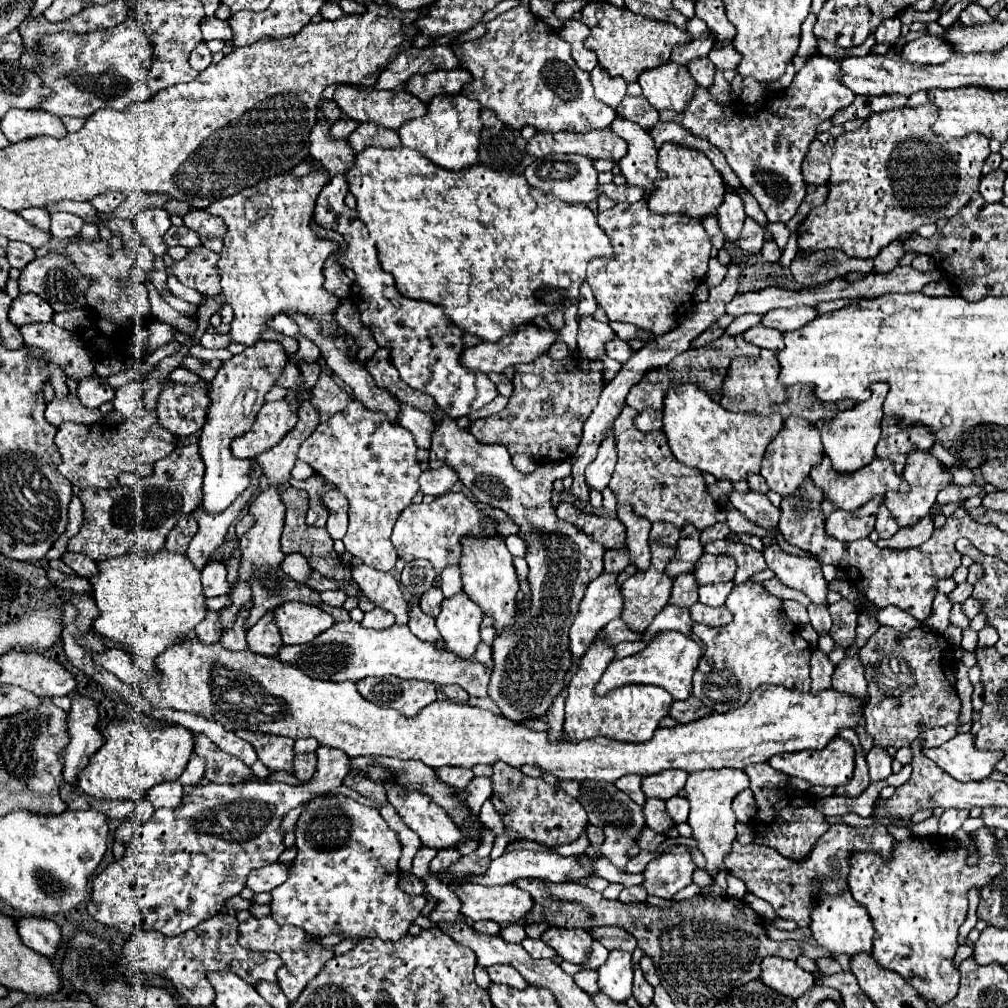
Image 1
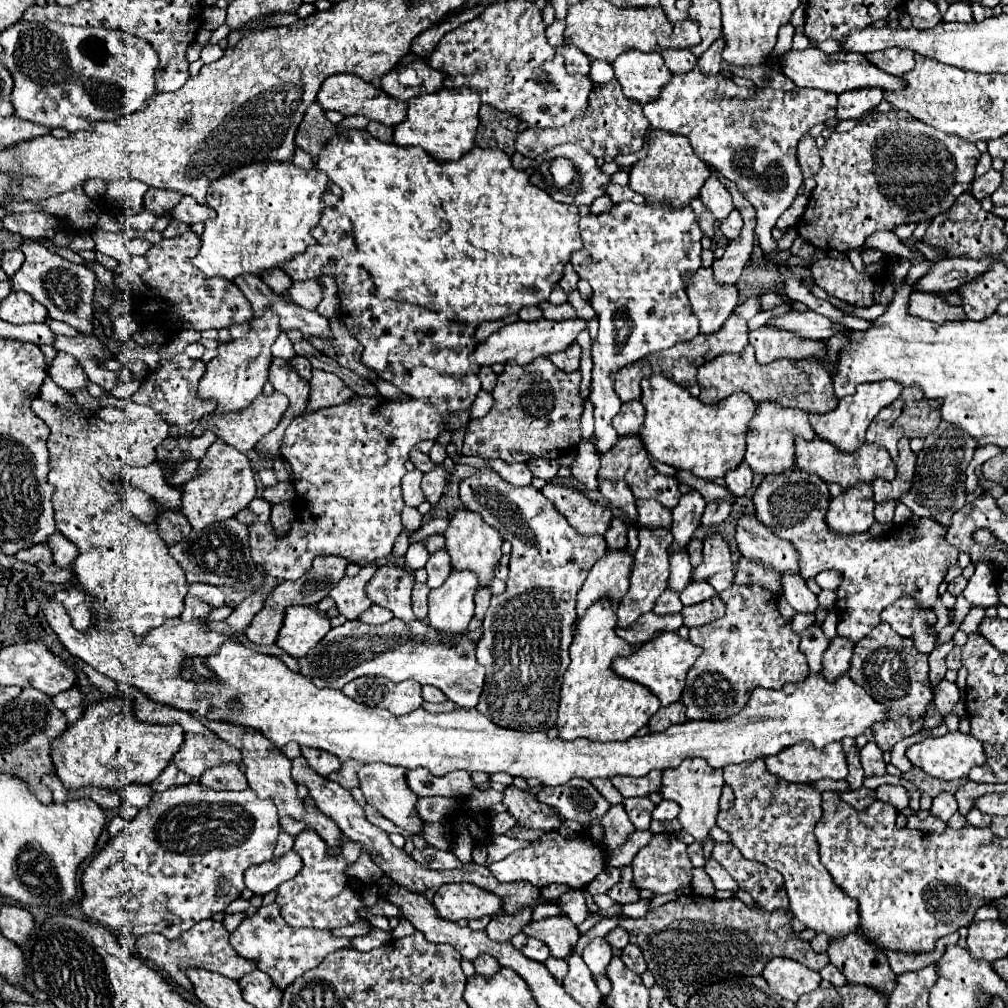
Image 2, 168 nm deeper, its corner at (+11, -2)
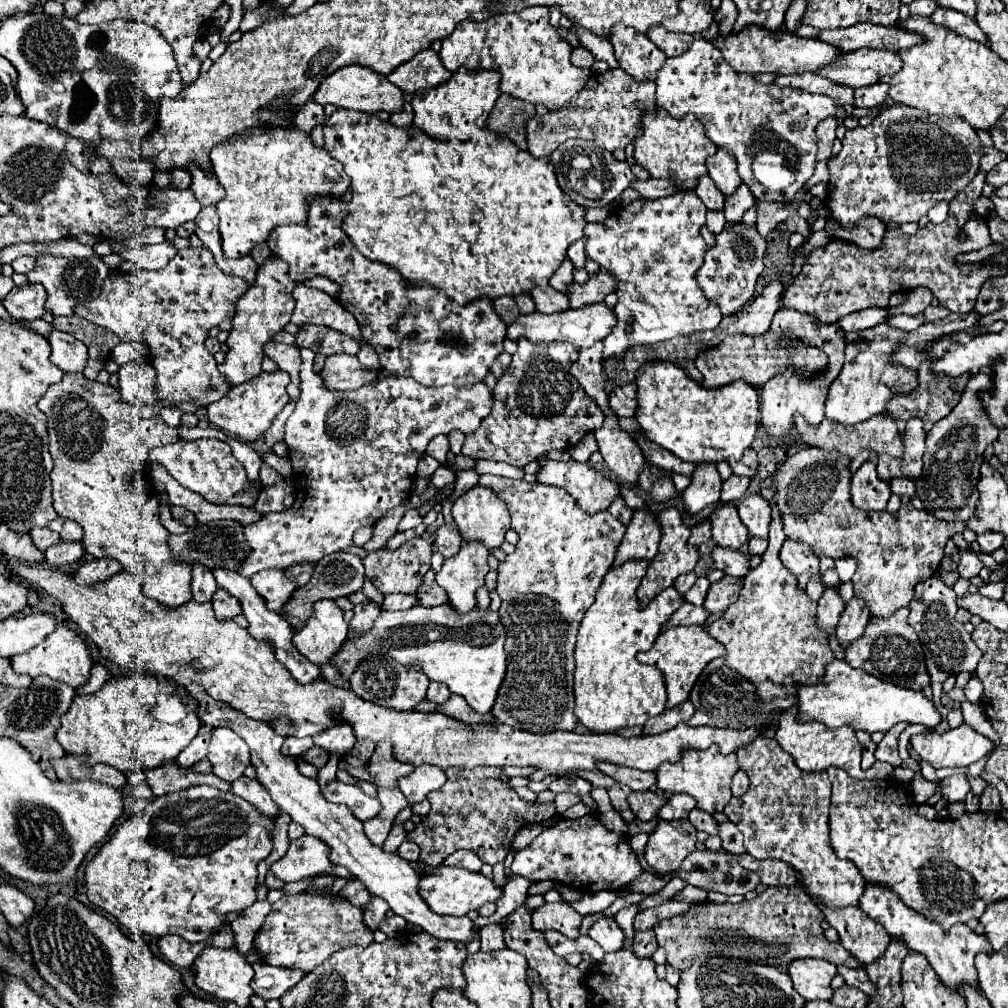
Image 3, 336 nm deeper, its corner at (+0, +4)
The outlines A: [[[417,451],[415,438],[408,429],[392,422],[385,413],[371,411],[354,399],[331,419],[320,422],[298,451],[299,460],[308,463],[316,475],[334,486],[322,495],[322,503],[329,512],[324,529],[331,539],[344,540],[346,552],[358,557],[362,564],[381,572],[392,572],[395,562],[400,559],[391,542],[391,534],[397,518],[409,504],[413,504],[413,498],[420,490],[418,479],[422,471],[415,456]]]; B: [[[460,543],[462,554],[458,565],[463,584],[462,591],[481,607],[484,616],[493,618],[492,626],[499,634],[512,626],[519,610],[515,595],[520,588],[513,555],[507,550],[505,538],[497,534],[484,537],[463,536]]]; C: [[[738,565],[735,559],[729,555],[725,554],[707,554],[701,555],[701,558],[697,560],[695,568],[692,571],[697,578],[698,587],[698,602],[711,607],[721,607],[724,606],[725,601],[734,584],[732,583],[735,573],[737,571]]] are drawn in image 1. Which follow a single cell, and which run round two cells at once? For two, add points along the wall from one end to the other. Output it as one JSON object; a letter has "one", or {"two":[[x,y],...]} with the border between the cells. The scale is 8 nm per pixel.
{"A":{"two":[[334,488],[339,490],[347,501],[347,528],[344,539]]},"B":"one","C":{"two":[[731,581],[710,582],[699,585]]}}

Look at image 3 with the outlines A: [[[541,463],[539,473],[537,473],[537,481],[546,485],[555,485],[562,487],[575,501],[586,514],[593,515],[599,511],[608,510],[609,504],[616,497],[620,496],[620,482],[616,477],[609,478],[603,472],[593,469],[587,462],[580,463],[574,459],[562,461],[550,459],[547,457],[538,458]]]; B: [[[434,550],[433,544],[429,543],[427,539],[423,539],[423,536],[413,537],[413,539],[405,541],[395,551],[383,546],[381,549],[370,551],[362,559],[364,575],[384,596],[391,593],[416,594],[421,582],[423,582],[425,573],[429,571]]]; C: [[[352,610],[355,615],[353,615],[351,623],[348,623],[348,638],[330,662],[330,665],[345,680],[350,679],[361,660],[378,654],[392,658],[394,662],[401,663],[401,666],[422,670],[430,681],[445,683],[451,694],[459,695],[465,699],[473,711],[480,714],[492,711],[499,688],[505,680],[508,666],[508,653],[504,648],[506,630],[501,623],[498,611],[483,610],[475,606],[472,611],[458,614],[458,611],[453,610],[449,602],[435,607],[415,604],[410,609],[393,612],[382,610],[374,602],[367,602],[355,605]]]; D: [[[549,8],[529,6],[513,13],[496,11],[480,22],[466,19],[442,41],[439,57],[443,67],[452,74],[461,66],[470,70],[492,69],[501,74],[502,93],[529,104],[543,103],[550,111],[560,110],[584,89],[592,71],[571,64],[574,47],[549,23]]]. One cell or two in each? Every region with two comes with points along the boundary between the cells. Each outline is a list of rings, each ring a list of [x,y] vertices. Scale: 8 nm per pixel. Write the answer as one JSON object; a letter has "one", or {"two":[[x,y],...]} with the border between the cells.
{"A":"one","B":"one","C":{"two":[[382,610],[368,631],[354,638],[348,638]]},"D":"one"}

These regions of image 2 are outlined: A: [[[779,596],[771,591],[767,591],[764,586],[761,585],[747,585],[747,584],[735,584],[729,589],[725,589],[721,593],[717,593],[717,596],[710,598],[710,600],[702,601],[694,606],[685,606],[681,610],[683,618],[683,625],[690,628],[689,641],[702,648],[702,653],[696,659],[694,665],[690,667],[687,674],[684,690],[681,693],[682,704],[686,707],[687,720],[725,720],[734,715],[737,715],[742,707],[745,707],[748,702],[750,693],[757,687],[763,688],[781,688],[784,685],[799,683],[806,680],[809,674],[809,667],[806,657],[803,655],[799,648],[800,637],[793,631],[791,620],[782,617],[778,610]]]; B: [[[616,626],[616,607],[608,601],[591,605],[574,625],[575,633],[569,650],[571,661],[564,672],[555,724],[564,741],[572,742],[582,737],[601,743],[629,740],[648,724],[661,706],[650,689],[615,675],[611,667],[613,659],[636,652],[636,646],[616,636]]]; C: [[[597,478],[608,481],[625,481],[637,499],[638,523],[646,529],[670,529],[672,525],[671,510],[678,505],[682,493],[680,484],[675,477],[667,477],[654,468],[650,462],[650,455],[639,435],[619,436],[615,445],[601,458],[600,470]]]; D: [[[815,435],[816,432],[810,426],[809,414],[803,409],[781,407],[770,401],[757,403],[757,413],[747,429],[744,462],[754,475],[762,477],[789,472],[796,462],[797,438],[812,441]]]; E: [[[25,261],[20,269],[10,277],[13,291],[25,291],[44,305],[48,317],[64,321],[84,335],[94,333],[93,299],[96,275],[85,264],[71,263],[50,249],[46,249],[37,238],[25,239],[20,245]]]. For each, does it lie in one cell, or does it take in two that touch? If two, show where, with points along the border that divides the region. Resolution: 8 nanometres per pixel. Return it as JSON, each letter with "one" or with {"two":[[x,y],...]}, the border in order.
{"A":{"two":[[718,595],[724,607],[722,615],[705,624],[690,628]]},"B":"one","C":{"two":[[637,500],[653,498],[670,510]]},"D":"one","E":"one"}

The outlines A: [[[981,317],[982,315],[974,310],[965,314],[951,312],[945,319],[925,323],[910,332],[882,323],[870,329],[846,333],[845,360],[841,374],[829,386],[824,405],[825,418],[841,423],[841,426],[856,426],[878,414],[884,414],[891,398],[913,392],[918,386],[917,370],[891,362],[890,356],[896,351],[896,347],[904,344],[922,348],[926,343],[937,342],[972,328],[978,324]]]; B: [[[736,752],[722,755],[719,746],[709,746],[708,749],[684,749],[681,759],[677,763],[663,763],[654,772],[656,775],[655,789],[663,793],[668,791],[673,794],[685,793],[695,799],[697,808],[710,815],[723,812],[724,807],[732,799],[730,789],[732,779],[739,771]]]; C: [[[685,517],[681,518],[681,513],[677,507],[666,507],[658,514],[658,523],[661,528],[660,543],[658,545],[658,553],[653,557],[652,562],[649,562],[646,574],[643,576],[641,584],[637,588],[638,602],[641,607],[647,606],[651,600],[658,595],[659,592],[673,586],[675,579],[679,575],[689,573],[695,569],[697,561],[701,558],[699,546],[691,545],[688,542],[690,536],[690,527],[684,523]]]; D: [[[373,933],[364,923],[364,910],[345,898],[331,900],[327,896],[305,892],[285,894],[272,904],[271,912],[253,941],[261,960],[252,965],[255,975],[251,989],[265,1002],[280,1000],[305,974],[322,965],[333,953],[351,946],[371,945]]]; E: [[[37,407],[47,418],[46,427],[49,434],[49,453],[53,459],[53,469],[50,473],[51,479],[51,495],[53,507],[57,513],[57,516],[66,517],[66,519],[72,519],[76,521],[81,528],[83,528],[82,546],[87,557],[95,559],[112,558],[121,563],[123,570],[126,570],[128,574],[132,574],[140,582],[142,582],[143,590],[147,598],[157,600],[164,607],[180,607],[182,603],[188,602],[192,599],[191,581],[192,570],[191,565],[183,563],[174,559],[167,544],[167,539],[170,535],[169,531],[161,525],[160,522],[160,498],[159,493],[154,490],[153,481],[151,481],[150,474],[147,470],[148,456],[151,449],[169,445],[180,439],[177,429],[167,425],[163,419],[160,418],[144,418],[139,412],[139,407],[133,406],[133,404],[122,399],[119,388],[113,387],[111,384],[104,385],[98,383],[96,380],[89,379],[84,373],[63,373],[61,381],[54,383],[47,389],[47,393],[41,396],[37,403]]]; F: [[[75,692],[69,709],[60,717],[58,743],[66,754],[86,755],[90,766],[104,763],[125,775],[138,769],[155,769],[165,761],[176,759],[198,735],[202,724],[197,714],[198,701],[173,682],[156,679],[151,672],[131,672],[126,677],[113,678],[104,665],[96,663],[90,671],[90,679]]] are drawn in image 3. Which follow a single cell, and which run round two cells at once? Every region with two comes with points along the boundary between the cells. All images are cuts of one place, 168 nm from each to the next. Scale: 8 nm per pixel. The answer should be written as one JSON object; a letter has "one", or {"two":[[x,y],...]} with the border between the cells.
{"A":"one","B":"one","C":"one","D":{"two":[[261,960],[275,966],[300,969],[305,973]]},"E":"one","F":{"two":[[109,675],[103,684],[92,693],[76,694]]}}

